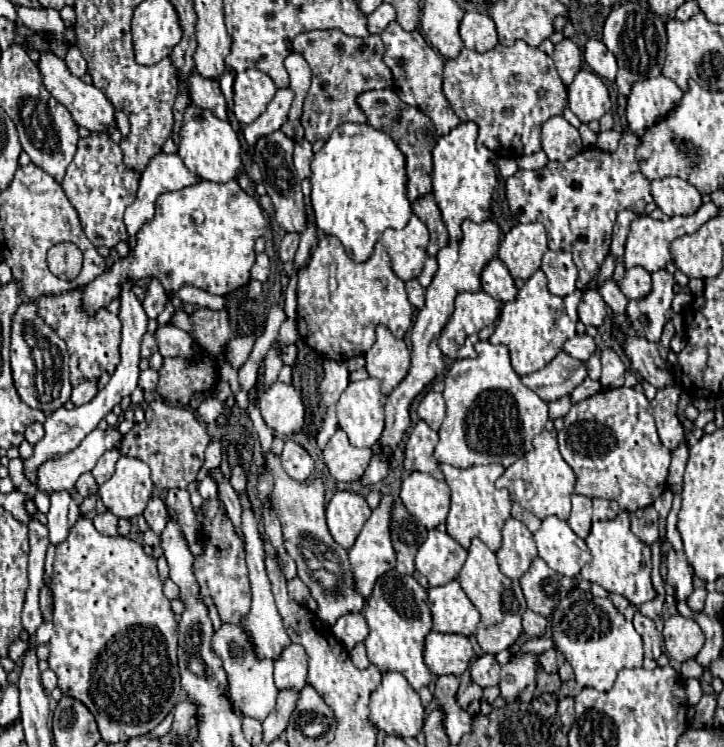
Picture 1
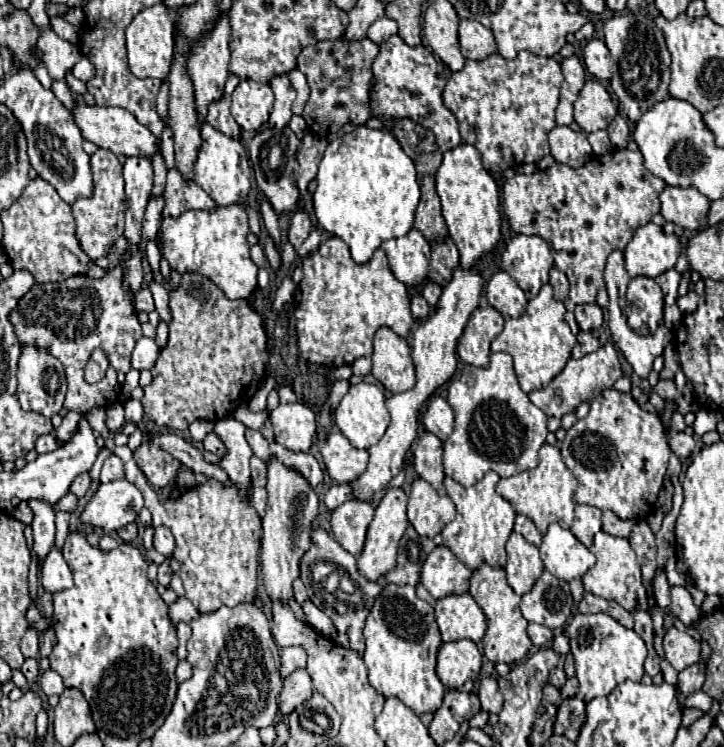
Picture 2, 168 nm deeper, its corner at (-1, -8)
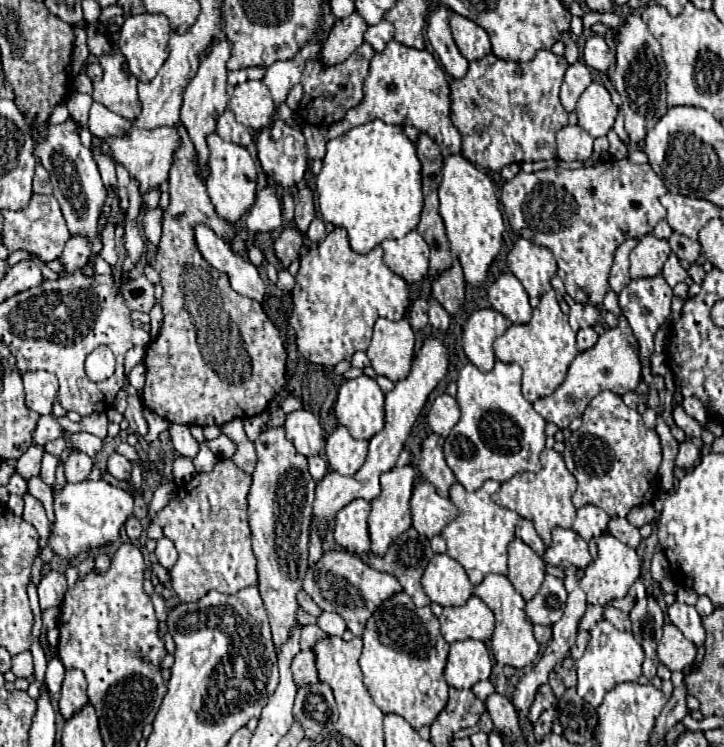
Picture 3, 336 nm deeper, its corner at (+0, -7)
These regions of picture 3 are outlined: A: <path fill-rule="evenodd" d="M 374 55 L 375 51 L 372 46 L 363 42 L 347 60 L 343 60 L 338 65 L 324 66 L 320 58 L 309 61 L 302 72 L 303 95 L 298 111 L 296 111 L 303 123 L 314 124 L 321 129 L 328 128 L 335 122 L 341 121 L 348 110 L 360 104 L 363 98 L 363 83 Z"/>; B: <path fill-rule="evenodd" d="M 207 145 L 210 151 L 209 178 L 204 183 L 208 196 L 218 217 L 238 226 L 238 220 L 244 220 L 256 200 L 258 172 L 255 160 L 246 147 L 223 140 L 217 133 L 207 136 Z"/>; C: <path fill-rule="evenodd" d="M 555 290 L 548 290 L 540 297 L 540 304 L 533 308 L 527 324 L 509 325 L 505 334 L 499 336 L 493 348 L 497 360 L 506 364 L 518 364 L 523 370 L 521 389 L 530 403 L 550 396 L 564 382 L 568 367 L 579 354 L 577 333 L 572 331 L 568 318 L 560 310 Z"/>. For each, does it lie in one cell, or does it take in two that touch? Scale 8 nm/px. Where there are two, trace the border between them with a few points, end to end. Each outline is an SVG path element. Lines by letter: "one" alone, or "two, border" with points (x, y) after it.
A: one
B: one
C: one

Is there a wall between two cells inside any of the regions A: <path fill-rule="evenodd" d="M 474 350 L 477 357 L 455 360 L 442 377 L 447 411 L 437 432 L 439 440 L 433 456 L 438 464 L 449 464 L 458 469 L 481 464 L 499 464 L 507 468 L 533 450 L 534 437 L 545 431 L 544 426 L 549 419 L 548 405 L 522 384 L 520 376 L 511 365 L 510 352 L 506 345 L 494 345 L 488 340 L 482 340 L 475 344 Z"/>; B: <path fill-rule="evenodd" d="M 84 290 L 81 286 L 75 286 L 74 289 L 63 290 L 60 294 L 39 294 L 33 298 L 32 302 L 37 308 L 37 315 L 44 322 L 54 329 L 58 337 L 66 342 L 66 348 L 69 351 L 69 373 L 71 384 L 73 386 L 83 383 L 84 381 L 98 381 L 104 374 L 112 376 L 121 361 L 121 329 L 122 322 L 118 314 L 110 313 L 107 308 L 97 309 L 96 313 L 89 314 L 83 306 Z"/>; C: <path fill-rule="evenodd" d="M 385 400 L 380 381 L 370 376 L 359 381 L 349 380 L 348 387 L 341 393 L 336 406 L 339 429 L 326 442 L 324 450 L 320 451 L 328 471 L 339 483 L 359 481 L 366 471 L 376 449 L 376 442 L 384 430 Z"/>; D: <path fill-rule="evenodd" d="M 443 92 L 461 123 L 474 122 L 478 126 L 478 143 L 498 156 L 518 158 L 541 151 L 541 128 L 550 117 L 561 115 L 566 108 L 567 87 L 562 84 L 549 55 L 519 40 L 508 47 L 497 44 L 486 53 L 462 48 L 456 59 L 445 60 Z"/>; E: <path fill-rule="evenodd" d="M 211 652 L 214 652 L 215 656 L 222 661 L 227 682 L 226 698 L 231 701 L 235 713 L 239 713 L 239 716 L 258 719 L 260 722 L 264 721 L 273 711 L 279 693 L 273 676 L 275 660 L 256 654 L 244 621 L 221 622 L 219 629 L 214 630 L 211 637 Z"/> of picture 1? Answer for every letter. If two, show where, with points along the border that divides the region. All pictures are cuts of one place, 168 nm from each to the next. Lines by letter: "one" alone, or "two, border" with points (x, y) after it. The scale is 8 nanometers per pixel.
A: one
B: one
C: two, border (339, 429), (345, 433), (347, 439), (354, 446), (372, 447), (374, 449)
D: one
E: one

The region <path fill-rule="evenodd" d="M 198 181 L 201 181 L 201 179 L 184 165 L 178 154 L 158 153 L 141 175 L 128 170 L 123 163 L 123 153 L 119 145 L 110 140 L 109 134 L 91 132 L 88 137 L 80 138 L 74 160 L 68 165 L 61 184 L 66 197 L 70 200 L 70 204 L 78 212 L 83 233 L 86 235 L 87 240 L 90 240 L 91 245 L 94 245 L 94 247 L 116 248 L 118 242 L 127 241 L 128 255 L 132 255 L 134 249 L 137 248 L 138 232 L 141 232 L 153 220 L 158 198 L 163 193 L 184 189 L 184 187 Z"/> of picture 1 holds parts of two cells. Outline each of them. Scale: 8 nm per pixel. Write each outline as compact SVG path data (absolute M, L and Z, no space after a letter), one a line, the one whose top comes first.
M94 133L84 139L80 138L74 160L67 167L62 189L70 204L78 212L80 225L87 240L94 247L115 247L120 241L127 241L123 214L135 201L139 187L139 174L128 170L123 163L123 153L109 134Z
M160 152L153 157L150 164L146 167L146 170L139 176L139 187L137 189L134 203L129 205L123 214L123 224L126 226L127 231L128 255L132 255L134 249L137 248L138 232L141 232L141 230L153 220L158 198L163 193L184 189L184 187L192 185L198 181L201 181L201 179L184 165L178 154Z

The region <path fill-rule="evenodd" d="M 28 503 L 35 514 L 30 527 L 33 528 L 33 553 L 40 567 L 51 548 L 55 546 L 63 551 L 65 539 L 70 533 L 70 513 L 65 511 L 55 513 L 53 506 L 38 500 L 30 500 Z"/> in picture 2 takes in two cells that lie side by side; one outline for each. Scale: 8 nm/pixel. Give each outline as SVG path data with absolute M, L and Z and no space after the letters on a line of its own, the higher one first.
M30 500L28 503L35 514L30 527L33 528L33 553L35 553L40 567L47 558L50 549L54 547L56 513L53 511L54 507L47 505L46 502Z
M60 511L55 514L55 542L53 543L61 552L63 551L63 545L65 545L65 539L69 535L70 513Z

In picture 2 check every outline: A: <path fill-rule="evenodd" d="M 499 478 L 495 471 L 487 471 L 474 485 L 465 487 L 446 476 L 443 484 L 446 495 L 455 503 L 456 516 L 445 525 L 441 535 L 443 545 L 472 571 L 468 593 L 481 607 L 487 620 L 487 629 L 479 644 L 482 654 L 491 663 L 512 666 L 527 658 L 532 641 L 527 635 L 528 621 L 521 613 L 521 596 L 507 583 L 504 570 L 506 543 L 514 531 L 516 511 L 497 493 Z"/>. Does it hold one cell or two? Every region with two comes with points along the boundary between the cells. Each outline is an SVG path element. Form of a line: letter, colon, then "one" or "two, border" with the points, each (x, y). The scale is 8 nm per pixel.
A: two, border (503, 568), (483, 562), (472, 572)

